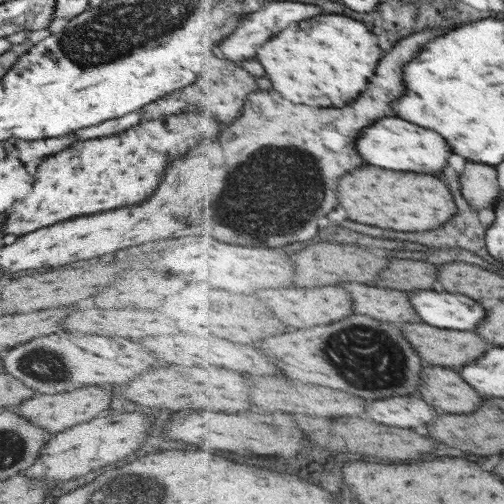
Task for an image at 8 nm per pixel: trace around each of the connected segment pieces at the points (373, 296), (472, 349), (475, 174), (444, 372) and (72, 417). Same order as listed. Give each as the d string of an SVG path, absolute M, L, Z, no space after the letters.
M339 282L351 296L354 312L387 322L421 322L409 302L409 291L389 290L375 284Z
M403 324L401 332L433 366L465 366L491 348L475 332L451 332L429 324Z
M469 162L463 176L463 196L475 210L485 210L499 200L501 186L497 180L497 170L487 164Z
M423 368L419 392L427 404L451 414L473 412L483 402L483 398L449 368Z
M85 386L85 388L77 388L71 392L61 394L35 396L29 400L23 400L17 406L17 416L23 416L27 422L37 424L41 428L45 428L47 432L61 432L63 428L69 428L81 422L87 422L91 418L95 418L99 412L103 412L109 404L109 396L111 392L95 388L95 386Z

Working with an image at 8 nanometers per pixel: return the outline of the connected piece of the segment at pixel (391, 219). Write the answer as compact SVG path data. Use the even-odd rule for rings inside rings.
M361 166L355 172L343 176L339 180L339 202L347 210L349 220L399 232L433 230L445 224L457 212L453 194L449 196L449 188L443 180L427 174L395 172L375 166ZM411 184L417 188L417 196Z

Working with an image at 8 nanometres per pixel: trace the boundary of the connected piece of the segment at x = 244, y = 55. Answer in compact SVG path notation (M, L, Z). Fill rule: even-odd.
M273 2L273 4L267 4L263 10L260 8L257 14L251 13L249 18L241 20L243 24L237 26L233 34L230 34L223 42L219 43L217 48L218 55L241 64L249 60L249 58L253 58L255 56L255 50L261 48L265 42L271 40L271 34L277 34L277 32L285 30L291 22L299 22L303 18L307 20L307 18L313 18L313 16L317 16L321 12L323 10L319 6L301 4L301 2Z

